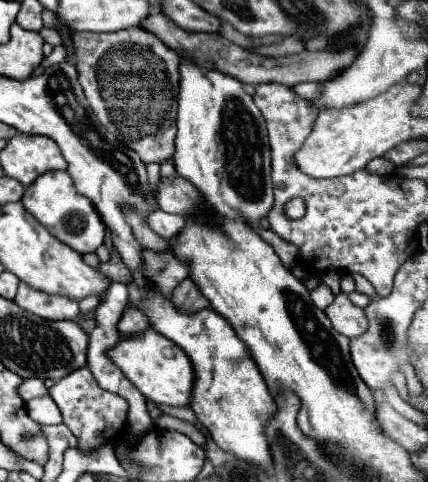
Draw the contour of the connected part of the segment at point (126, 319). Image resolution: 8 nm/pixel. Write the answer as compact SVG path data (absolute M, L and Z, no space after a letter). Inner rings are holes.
M128 307L122 313L116 329L118 329L118 335L140 335L140 331L148 329L148 323L146 323L146 317L140 313L140 309Z

